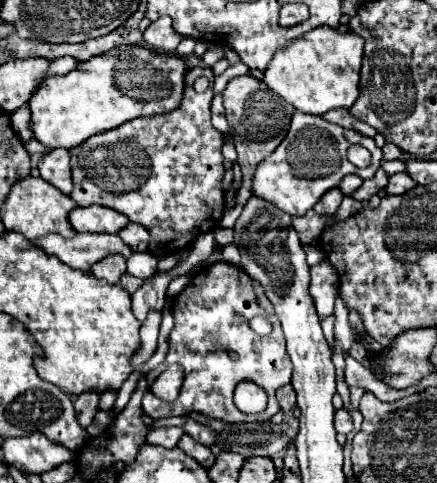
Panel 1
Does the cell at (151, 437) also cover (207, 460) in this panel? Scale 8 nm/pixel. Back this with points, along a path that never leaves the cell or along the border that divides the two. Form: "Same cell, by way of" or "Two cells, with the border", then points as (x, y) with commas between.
Two cells, with the border (177, 447), (180, 438), (185, 433)

